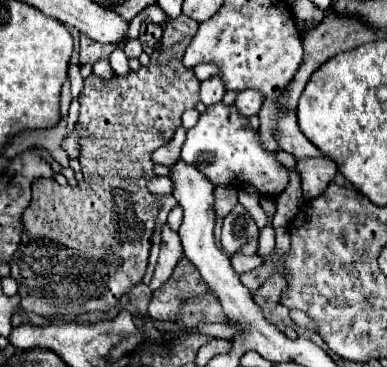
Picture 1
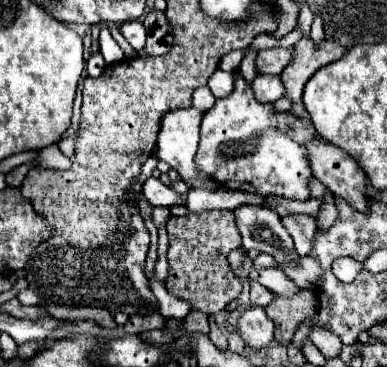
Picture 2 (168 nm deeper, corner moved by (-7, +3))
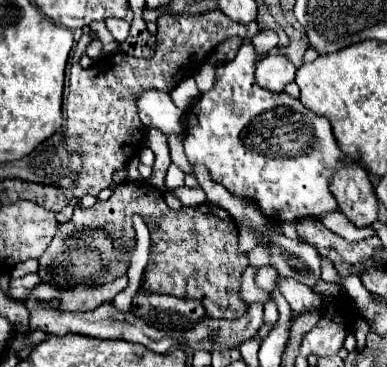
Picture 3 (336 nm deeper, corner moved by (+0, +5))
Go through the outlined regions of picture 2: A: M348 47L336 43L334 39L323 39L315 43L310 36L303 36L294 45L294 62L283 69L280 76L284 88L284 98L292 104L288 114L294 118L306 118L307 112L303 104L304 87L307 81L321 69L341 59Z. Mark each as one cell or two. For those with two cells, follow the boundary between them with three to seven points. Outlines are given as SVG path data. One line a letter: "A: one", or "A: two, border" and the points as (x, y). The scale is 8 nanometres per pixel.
A: one

